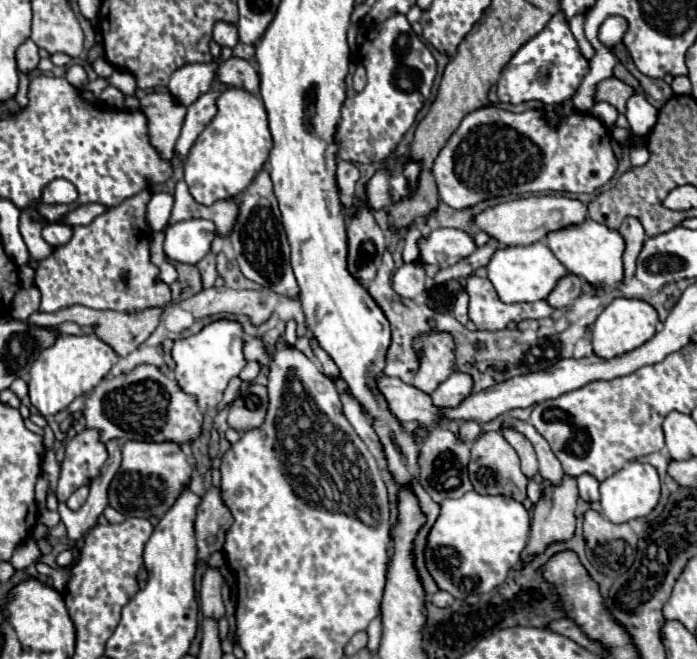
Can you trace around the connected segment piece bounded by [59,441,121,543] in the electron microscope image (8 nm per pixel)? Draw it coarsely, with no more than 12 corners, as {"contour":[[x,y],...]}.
{"contour":[[119,441],[107,443],[107,463],[91,481],[85,505],[59,515],[71,543],[97,523],[107,487],[121,463]]}

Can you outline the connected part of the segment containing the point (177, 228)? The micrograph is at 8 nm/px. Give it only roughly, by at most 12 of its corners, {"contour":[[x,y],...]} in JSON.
{"contour":[[187,219],[167,229],[171,261],[195,265],[211,251],[215,223]]}

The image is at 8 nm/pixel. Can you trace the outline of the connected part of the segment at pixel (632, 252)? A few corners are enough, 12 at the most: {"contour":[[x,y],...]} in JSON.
{"contour":[[635,217],[621,223],[619,233],[627,241],[623,255],[625,279],[635,275],[639,251],[643,249],[643,225]]}

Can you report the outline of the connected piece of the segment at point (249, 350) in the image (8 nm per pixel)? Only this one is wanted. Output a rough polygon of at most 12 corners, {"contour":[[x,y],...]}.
{"contour":[[261,337],[247,341],[243,353],[247,361],[261,367],[271,363],[273,351],[265,347]]}

